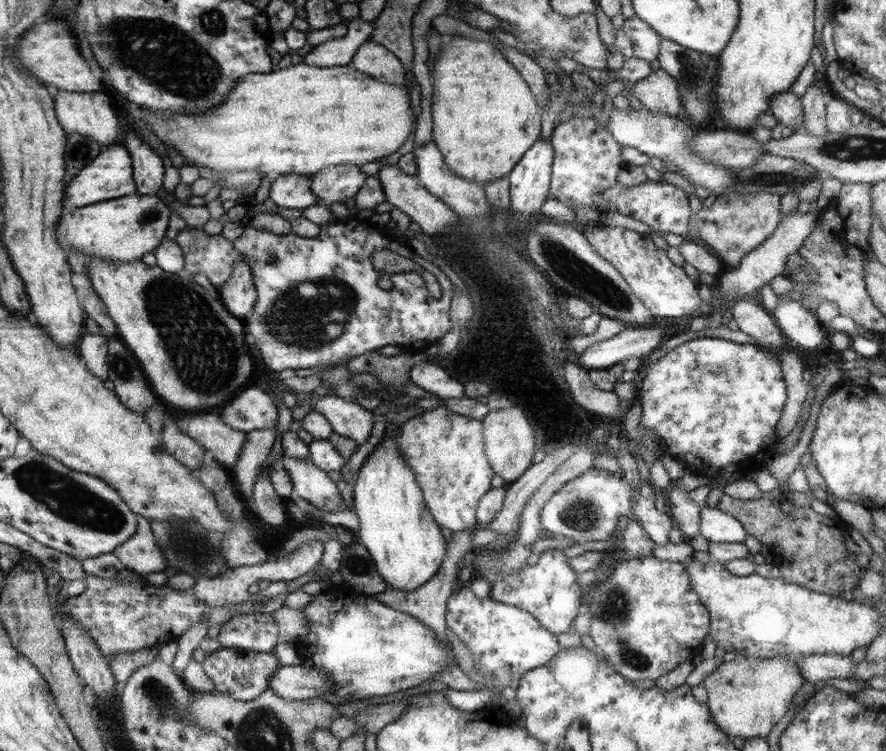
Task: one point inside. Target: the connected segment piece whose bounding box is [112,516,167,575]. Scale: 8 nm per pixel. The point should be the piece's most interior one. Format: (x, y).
(140, 554)

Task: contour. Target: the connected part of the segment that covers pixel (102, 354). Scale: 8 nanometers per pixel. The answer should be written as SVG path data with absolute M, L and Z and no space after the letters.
M88 331L77 346L77 352L82 355L84 362L90 367L91 373L104 381L110 377L110 351L107 341L104 334L94 334Z

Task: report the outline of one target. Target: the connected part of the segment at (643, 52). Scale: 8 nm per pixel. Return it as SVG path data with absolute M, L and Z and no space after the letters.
M635 16L624 21L614 45L624 59L636 58L651 63L660 53L660 41L656 30Z

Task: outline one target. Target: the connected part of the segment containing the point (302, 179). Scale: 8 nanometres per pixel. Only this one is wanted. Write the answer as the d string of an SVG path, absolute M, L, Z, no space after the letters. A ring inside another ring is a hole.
M275 175L269 190L270 199L284 209L304 210L320 203L316 194L311 191L308 175Z

